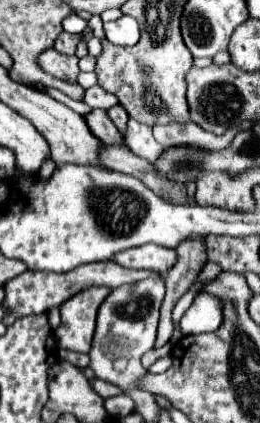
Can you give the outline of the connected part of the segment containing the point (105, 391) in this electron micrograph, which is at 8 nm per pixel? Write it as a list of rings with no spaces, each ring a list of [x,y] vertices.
[[[93,378],[93,380],[91,380],[91,388],[93,388],[101,398],[111,398],[111,396],[123,394],[123,390],[119,390],[119,386],[115,386],[115,384],[111,384],[111,382],[103,382],[101,378]]]

